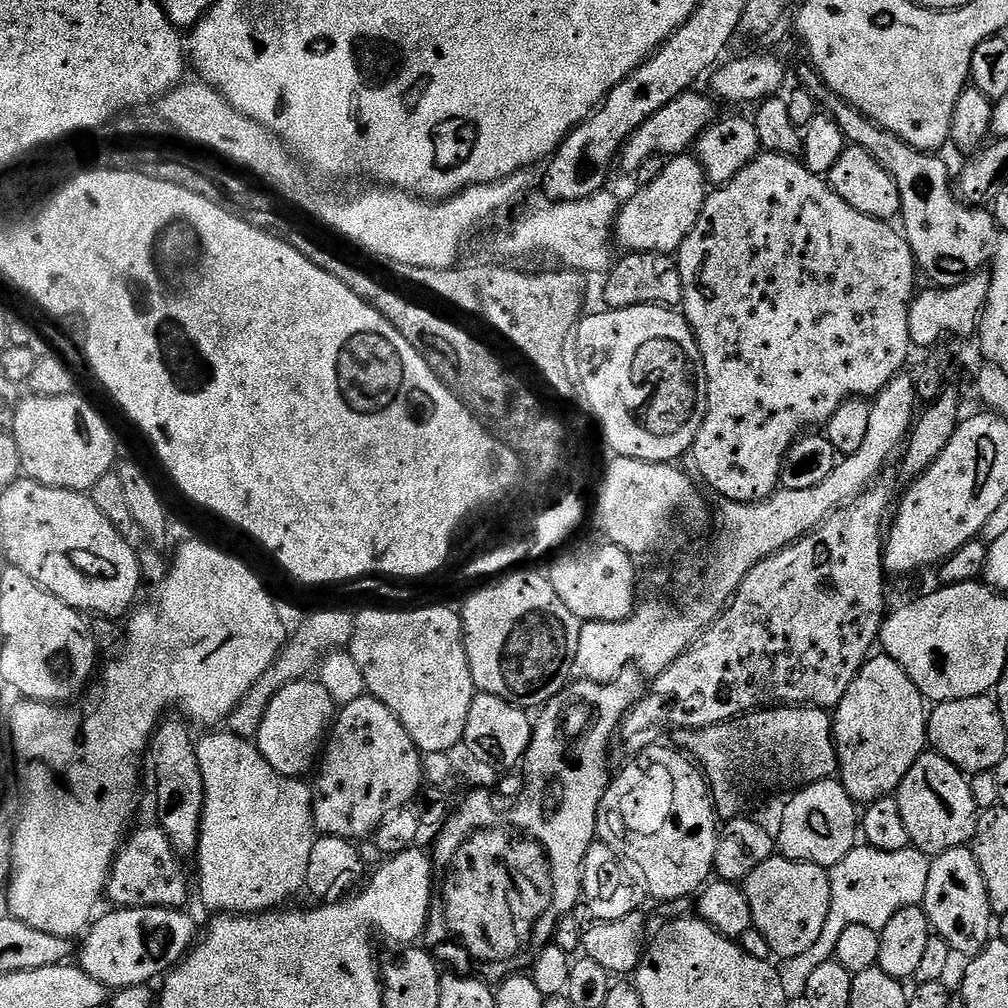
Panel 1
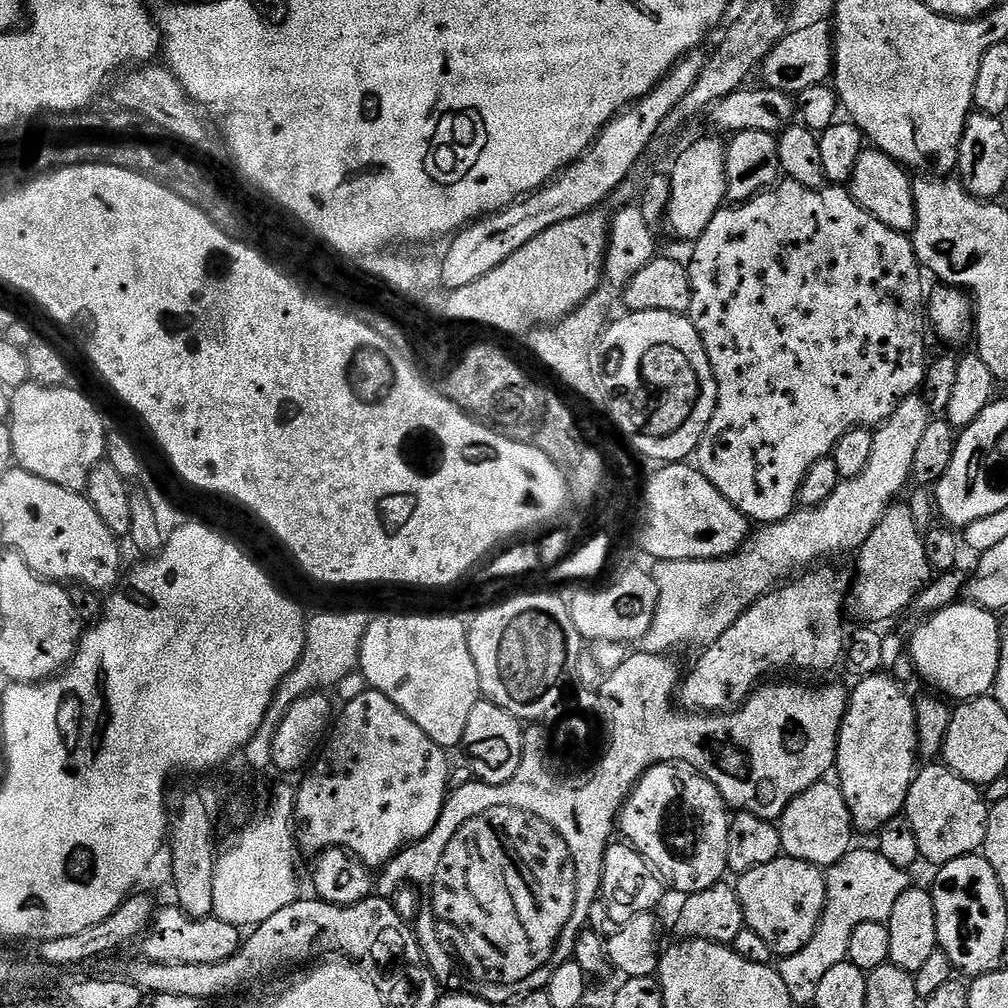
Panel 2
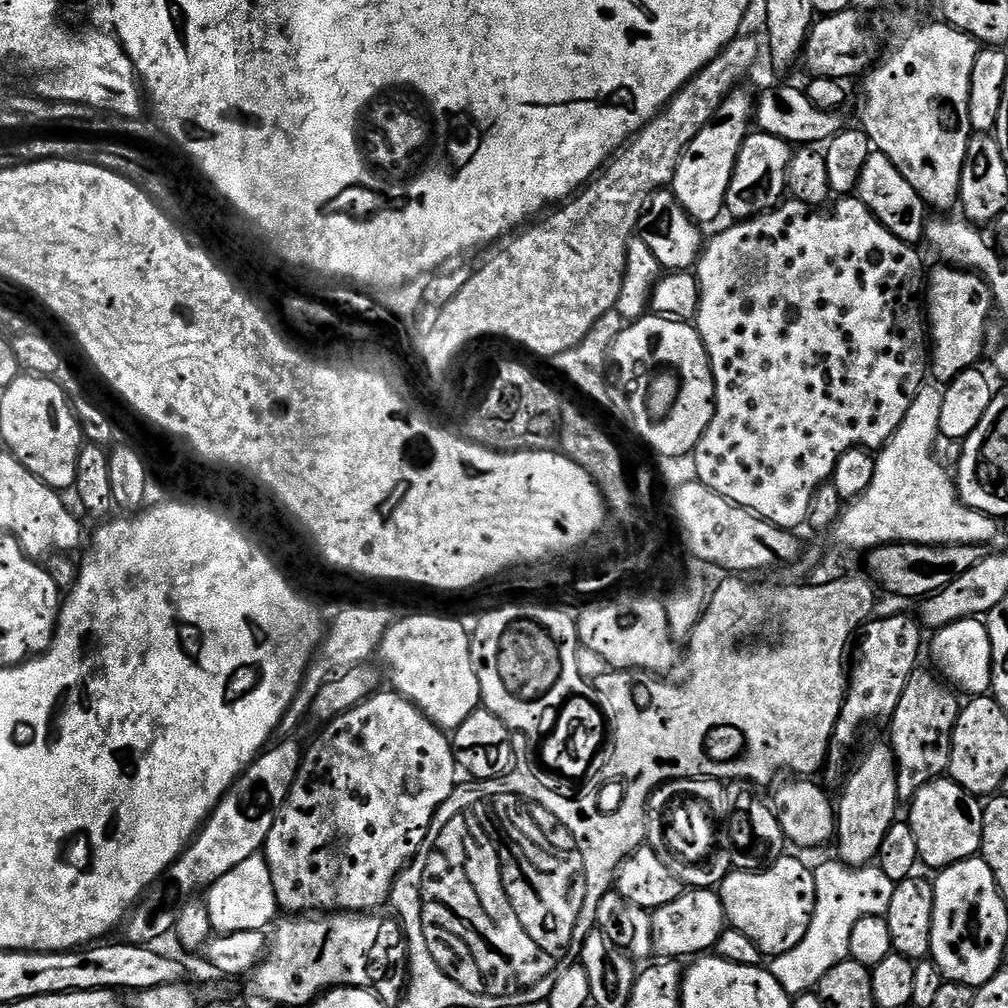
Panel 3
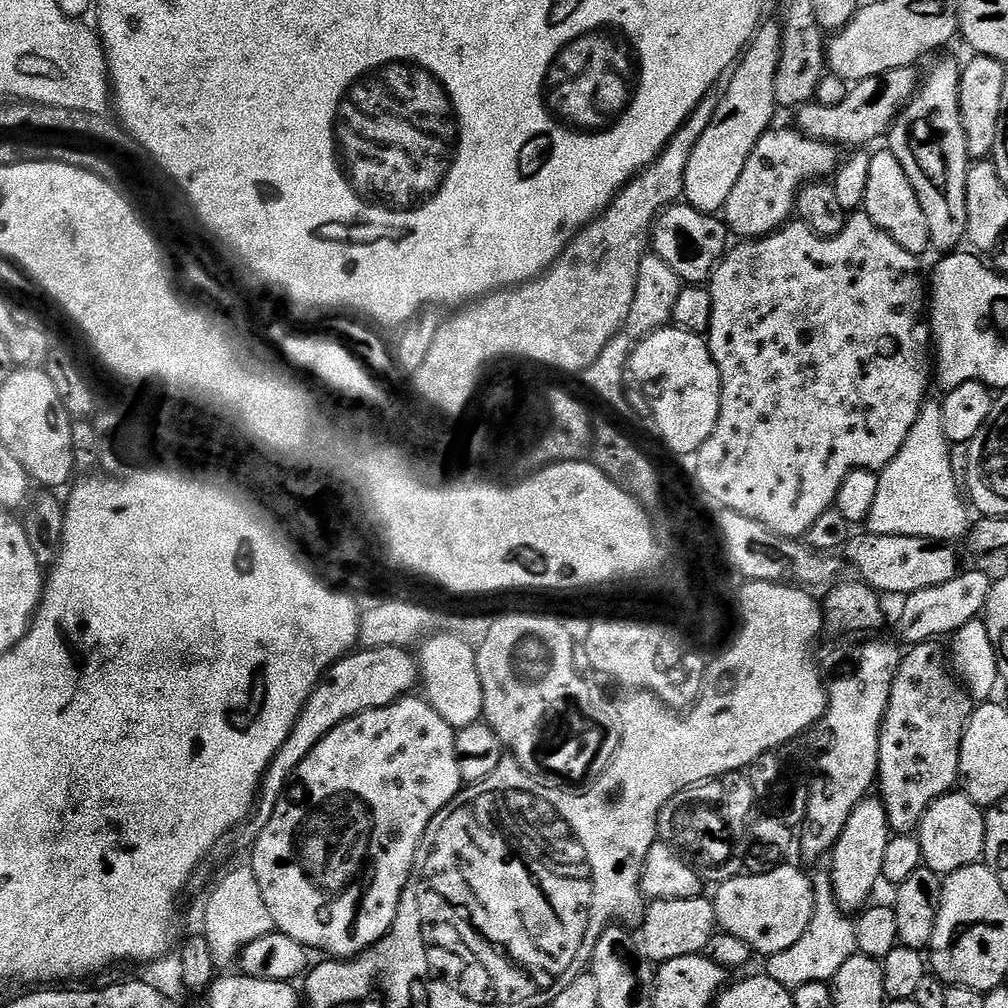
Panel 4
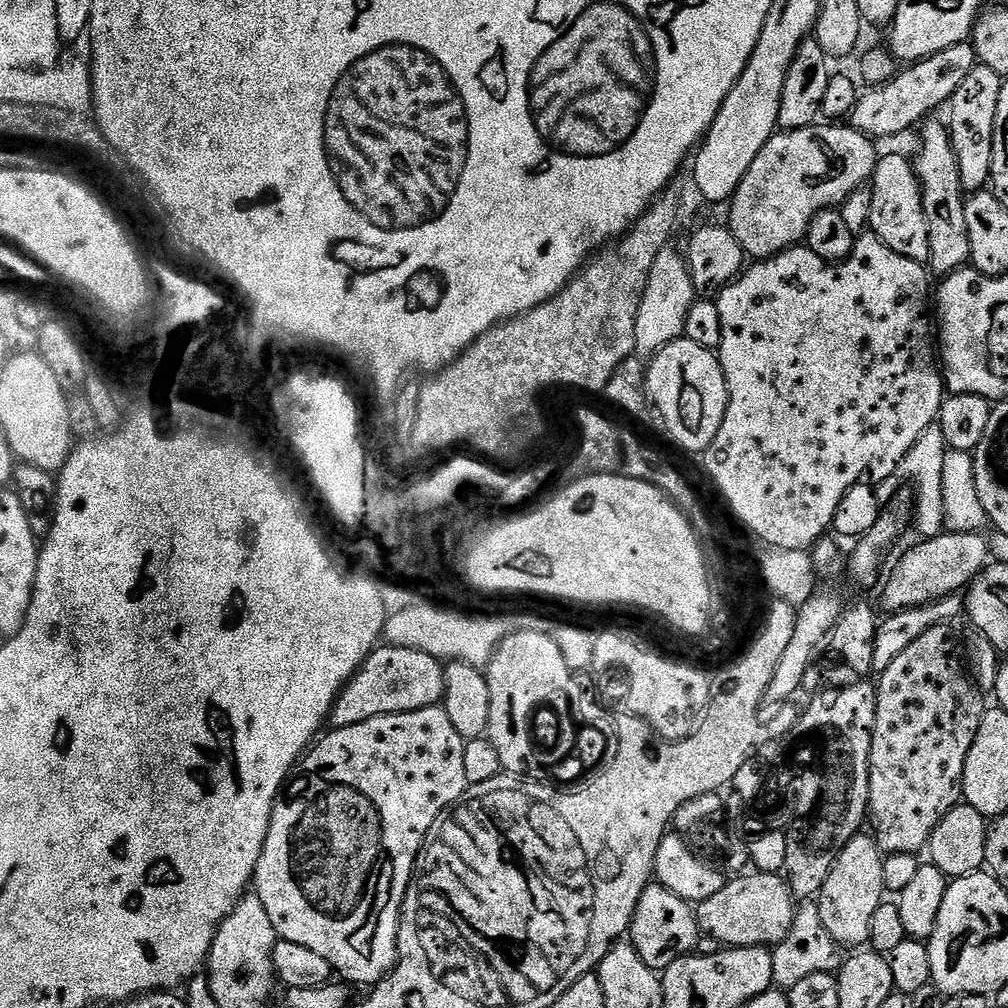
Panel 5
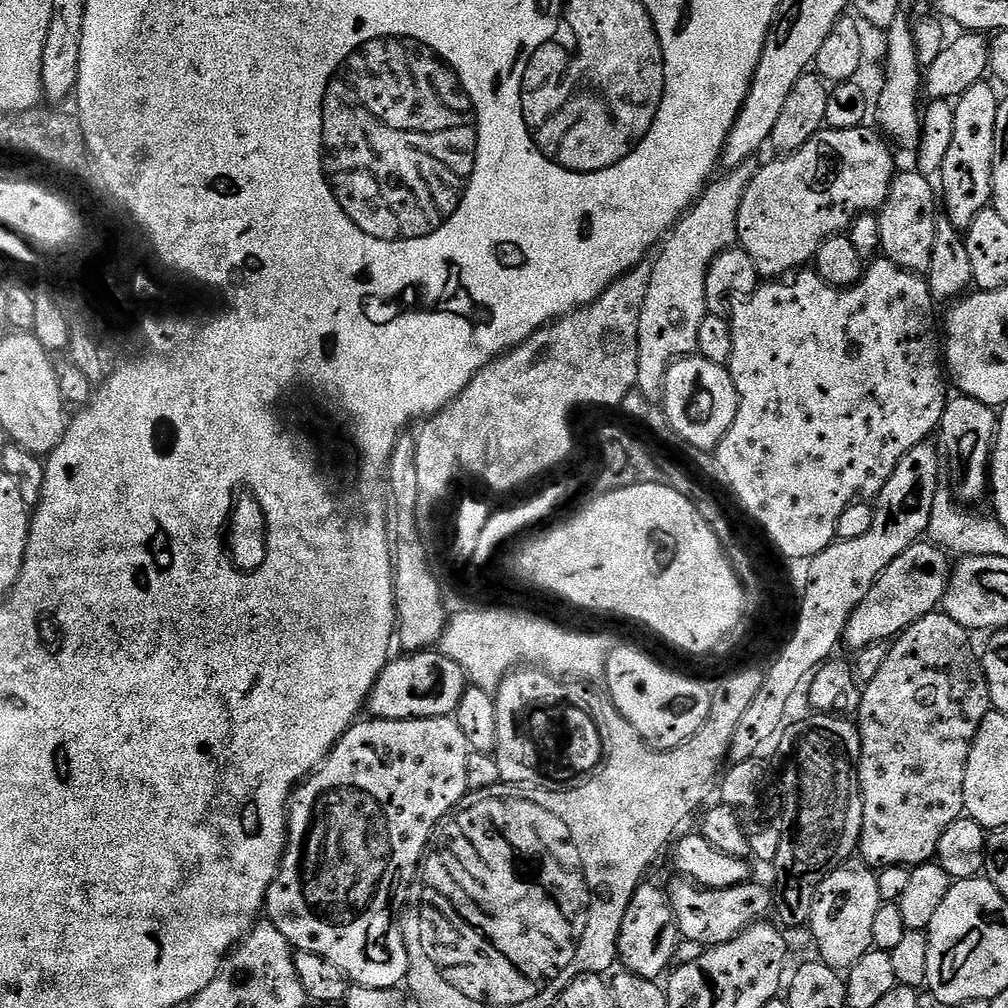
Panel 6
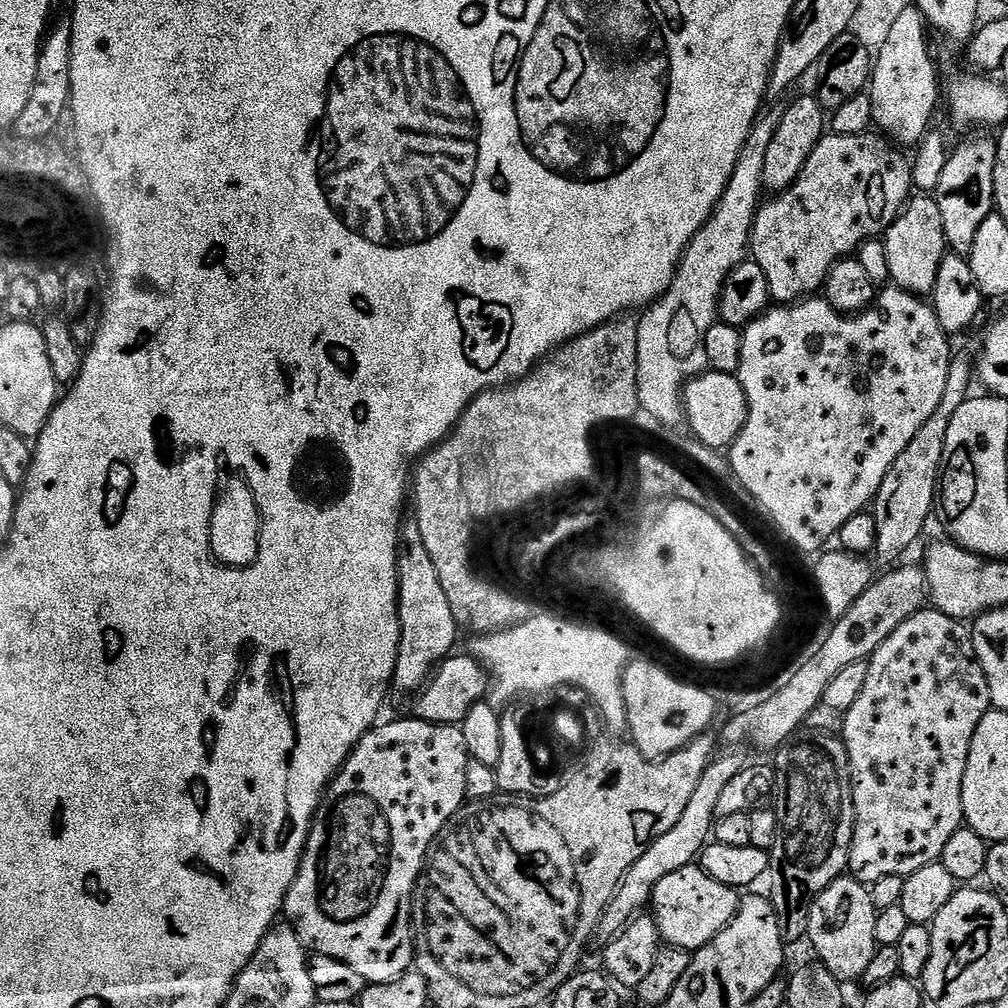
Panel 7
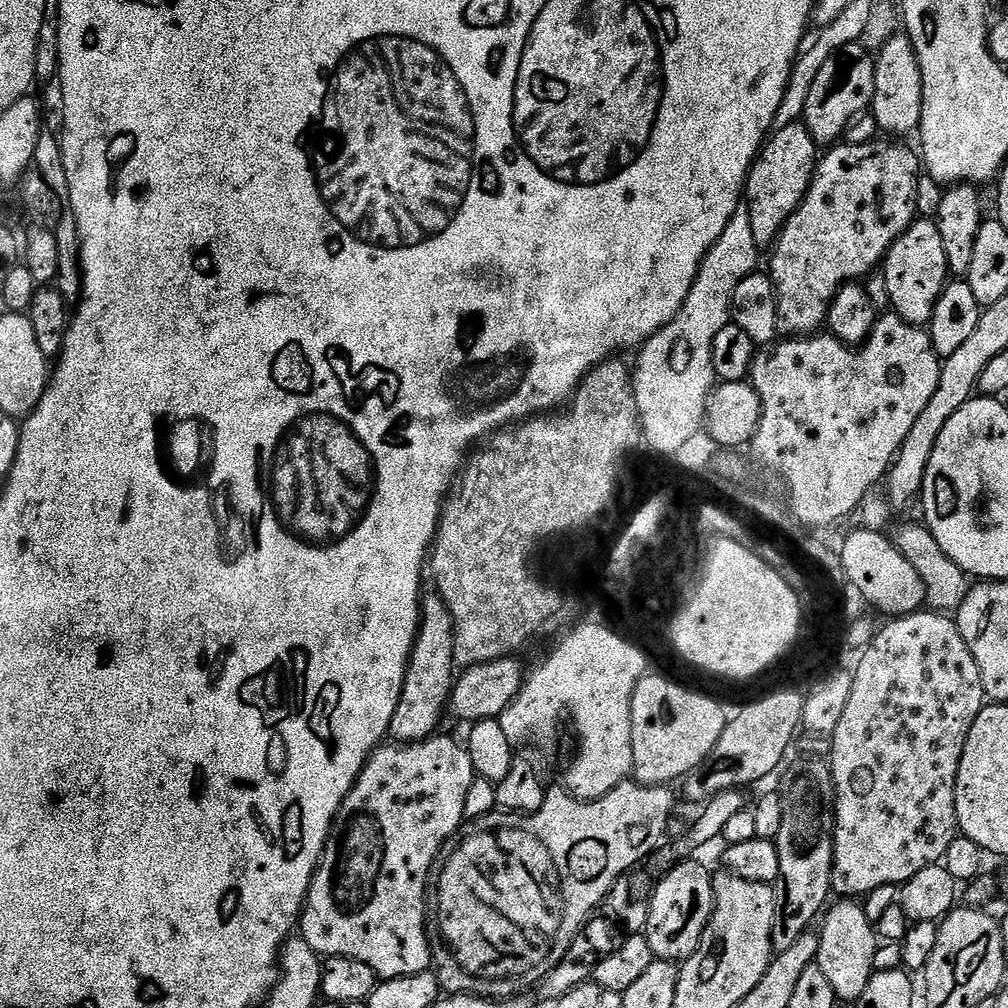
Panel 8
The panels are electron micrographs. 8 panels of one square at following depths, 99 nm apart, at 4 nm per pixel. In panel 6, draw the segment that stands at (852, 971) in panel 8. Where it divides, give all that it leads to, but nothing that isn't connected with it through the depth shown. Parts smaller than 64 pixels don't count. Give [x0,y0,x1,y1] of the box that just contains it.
[810,858,882,970]

